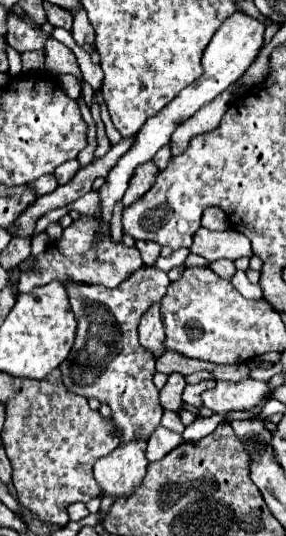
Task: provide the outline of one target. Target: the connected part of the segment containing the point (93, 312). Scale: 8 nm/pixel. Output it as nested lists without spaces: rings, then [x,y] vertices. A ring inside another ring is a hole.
[[[142,267],[140,271],[134,271],[128,279],[124,279],[124,283],[120,283],[120,287],[114,287],[114,289],[100,287],[100,285],[88,285],[88,283],[64,283],[68,299],[70,299],[70,307],[78,321],[78,329],[76,329],[76,343],[70,355],[58,367],[62,373],[62,381],[68,387],[68,391],[72,391],[74,395],[82,395],[86,399],[94,397],[112,409],[114,435],[120,439],[120,445],[136,441],[136,439],[146,441],[148,435],[152,435],[152,431],[156,431],[156,427],[160,425],[160,419],[164,413],[158,401],[158,389],[152,383],[152,377],[156,373],[154,355],[148,349],[140,347],[138,323],[144,311],[154,301],[160,301],[164,297],[168,285],[170,285],[168,273],[160,269],[150,269],[150,267],[148,269]]]

